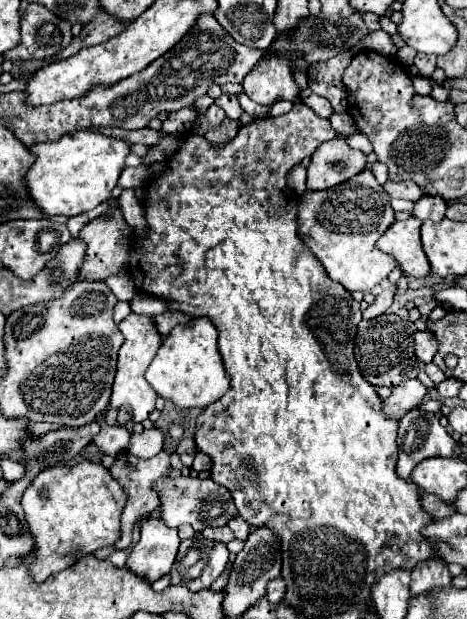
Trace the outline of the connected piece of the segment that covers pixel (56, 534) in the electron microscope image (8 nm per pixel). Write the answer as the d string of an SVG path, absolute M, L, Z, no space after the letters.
M99 462L75 466L51 466L41 470L23 494L23 510L35 538L37 558L31 564L31 578L43 582L53 572L65 570L73 560L103 546L113 546L121 536L121 512L127 492Z

